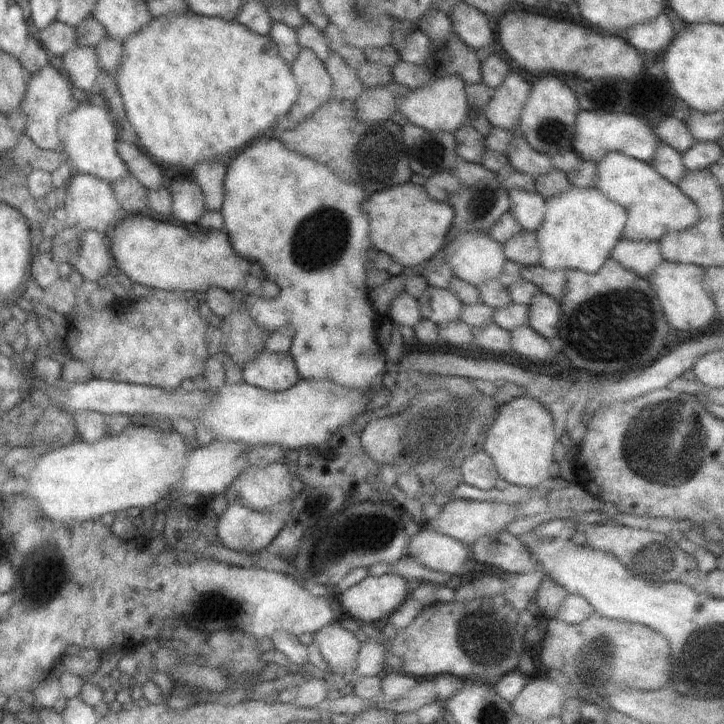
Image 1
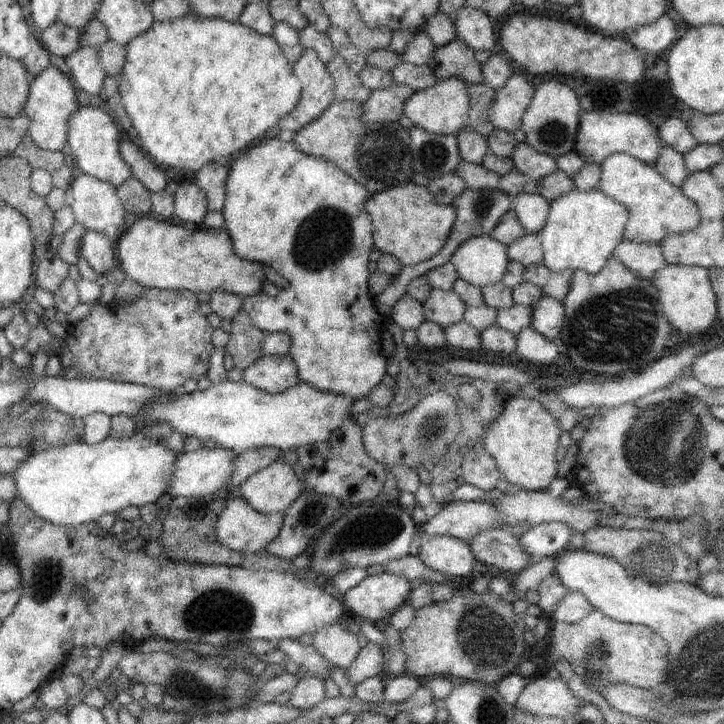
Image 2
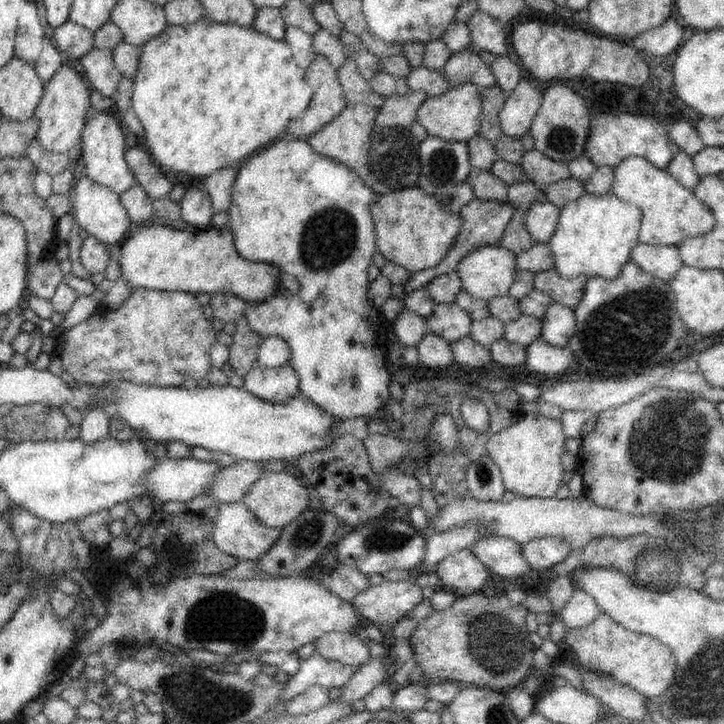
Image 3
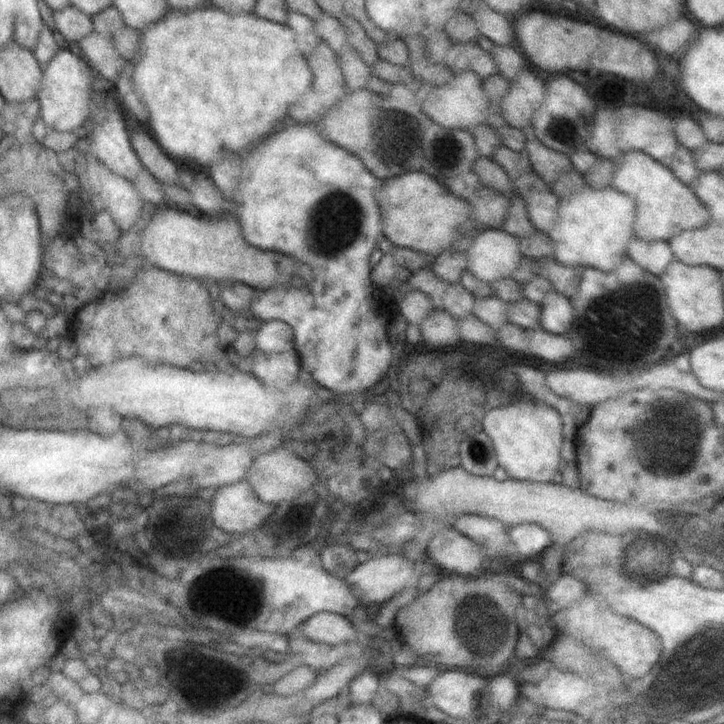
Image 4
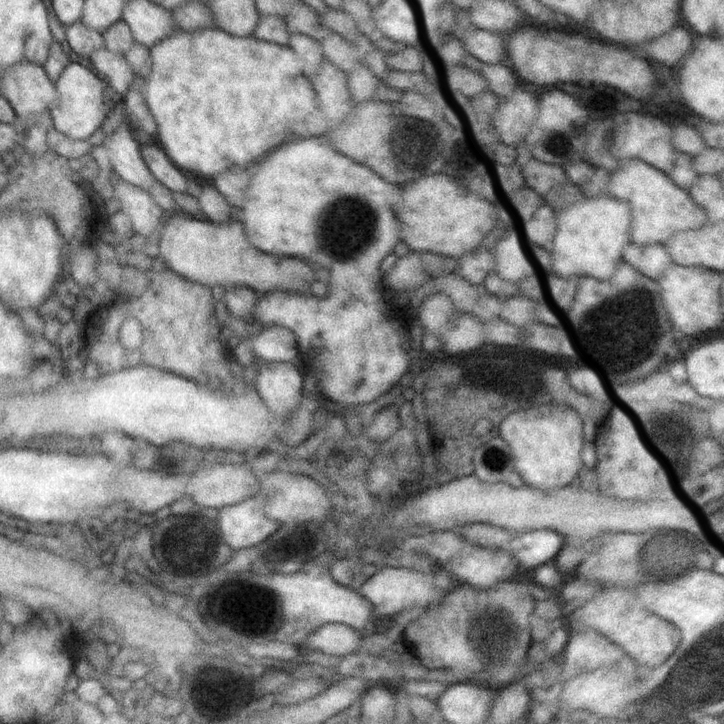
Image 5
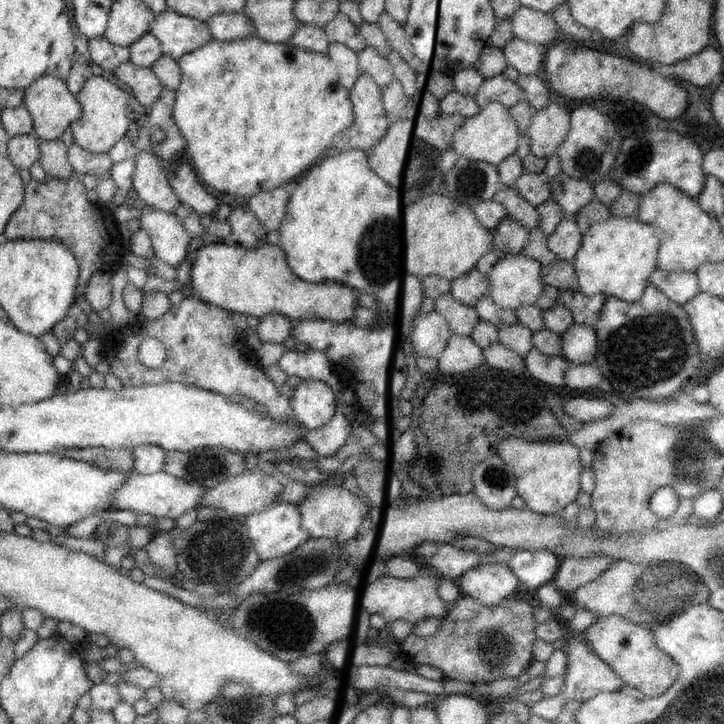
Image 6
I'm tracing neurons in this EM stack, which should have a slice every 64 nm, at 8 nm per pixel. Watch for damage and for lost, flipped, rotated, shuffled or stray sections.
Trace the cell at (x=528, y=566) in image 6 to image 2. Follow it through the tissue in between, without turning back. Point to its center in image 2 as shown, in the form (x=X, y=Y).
(x=544, y=541)

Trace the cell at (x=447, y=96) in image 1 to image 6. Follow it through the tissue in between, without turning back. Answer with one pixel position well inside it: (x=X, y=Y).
(x=492, y=135)

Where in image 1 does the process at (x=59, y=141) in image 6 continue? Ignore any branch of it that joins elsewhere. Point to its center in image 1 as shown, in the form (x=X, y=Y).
(x=3, y=131)

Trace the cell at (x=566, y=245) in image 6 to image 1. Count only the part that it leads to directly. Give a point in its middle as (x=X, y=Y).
(x=527, y=207)

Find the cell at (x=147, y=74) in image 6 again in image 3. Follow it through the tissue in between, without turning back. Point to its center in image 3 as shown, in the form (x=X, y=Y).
(x=98, y=65)

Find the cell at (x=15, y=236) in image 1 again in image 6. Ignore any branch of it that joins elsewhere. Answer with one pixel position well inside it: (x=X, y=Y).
(x=35, y=281)

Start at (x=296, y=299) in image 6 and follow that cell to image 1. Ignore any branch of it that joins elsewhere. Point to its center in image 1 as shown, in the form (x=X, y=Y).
(x=178, y=259)

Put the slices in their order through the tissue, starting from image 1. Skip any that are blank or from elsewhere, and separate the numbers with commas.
1, 2, 3, 4, 5, 6

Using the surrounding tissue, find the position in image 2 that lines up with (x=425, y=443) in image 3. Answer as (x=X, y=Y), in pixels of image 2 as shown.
(x=422, y=425)

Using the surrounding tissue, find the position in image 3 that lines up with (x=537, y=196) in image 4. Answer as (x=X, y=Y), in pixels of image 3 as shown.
(x=540, y=210)

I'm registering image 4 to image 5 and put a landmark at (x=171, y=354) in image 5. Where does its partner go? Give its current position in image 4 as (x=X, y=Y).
(x=167, y=347)

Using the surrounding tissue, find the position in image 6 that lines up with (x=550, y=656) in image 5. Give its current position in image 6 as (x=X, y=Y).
(x=550, y=676)

